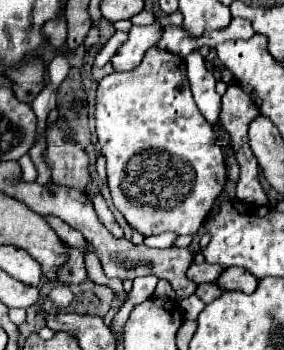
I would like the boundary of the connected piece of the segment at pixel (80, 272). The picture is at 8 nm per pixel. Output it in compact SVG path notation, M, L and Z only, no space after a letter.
M66 247L66 263L58 269L58 279L48 279L48 283L64 283L64 285L80 285L88 279L84 267L84 251L78 247Z

